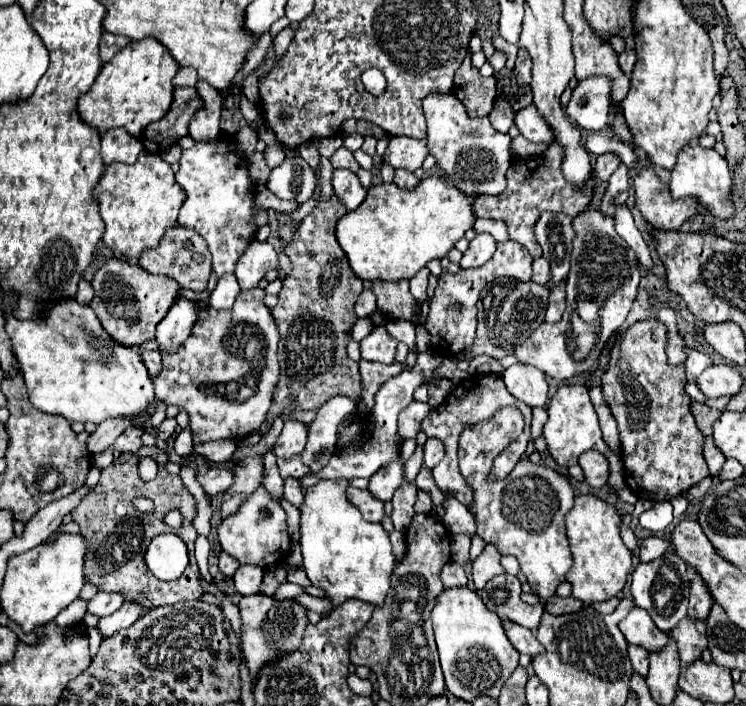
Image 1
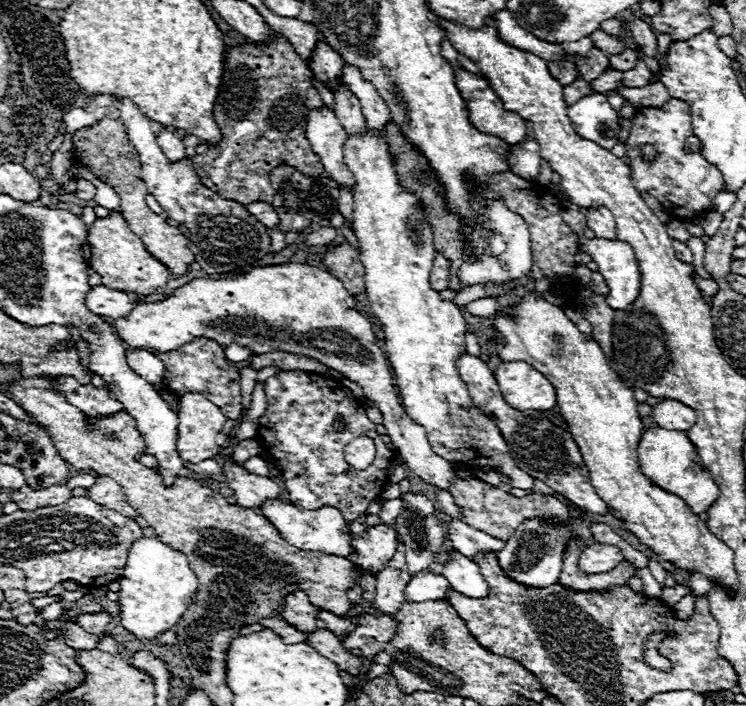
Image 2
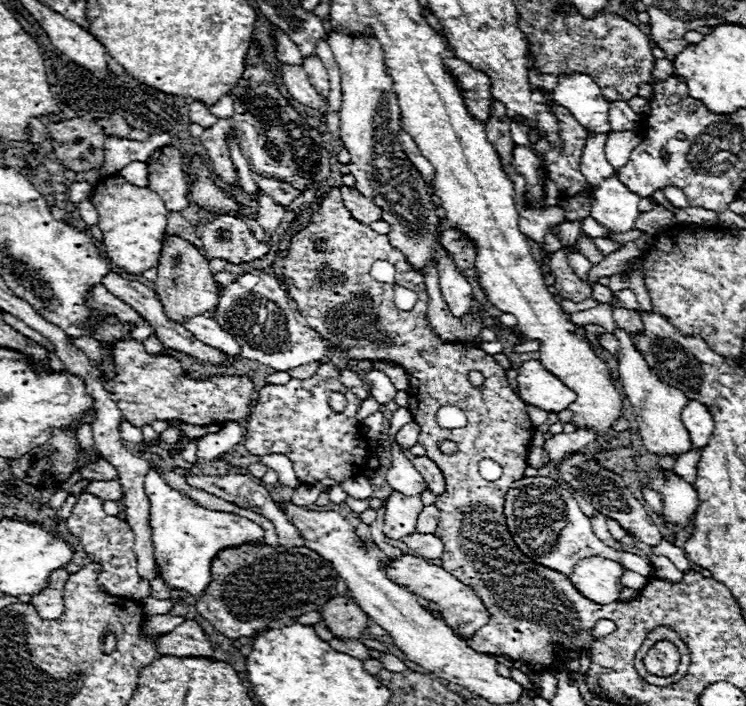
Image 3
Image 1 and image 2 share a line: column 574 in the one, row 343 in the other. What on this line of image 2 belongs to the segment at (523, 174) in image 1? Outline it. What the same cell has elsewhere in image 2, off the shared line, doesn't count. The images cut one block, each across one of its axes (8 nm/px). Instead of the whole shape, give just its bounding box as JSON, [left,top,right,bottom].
[156,338,242,420]

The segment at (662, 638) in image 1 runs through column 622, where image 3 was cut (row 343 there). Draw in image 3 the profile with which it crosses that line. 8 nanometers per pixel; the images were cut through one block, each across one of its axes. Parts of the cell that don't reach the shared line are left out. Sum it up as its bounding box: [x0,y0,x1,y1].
[614,326,690,454]

